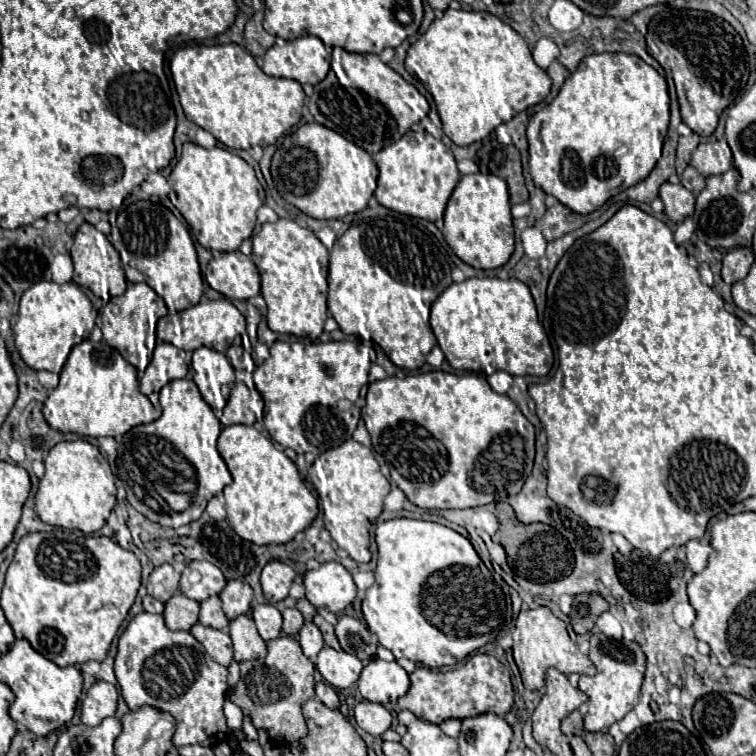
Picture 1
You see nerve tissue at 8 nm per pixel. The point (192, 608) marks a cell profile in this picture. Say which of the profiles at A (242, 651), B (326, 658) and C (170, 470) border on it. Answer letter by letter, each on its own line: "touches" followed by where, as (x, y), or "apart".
A: apart
B: apart
C: apart

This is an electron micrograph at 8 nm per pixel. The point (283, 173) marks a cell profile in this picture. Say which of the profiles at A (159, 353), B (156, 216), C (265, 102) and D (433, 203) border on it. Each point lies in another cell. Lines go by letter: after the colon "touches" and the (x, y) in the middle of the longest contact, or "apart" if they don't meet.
A: apart
B: apart
C: touches (291, 131)
D: touches (377, 174)

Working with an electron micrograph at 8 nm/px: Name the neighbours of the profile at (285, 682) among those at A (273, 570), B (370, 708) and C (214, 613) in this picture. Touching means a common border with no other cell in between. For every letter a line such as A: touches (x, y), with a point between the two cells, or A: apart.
A: apart
B: apart
C: apart

